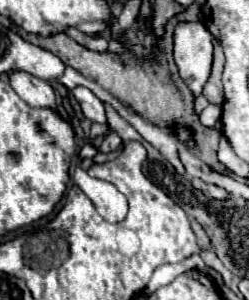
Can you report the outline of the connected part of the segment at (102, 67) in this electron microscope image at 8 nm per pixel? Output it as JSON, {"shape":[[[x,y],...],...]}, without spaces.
{"shape":[[[171,19],[165,27],[165,35],[159,41],[159,53],[151,55],[151,63],[145,65],[145,69],[141,69],[133,59],[129,57],[121,57],[117,53],[97,53],[91,51],[83,45],[79,45],[77,41],[73,41],[67,33],[55,33],[49,37],[43,35],[31,35],[25,33],[21,29],[17,29],[17,33],[27,39],[29,43],[35,43],[51,53],[55,53],[59,59],[63,59],[65,65],[77,69],[79,73],[83,73],[85,77],[93,77],[93,81],[97,81],[105,91],[109,91],[113,97],[117,97],[121,103],[129,105],[133,111],[137,111],[137,115],[141,115],[145,121],[161,125],[161,127],[169,127],[173,123],[183,123],[187,127],[193,129],[195,133],[195,151],[199,155],[199,159],[203,159],[211,169],[215,169],[217,173],[229,173],[227,167],[217,159],[217,145],[221,139],[221,133],[217,129],[205,129],[199,123],[199,117],[193,111],[193,93],[189,91],[189,87],[183,83],[183,79],[179,77],[177,65],[173,61],[173,29],[177,25],[177,19]]]}

